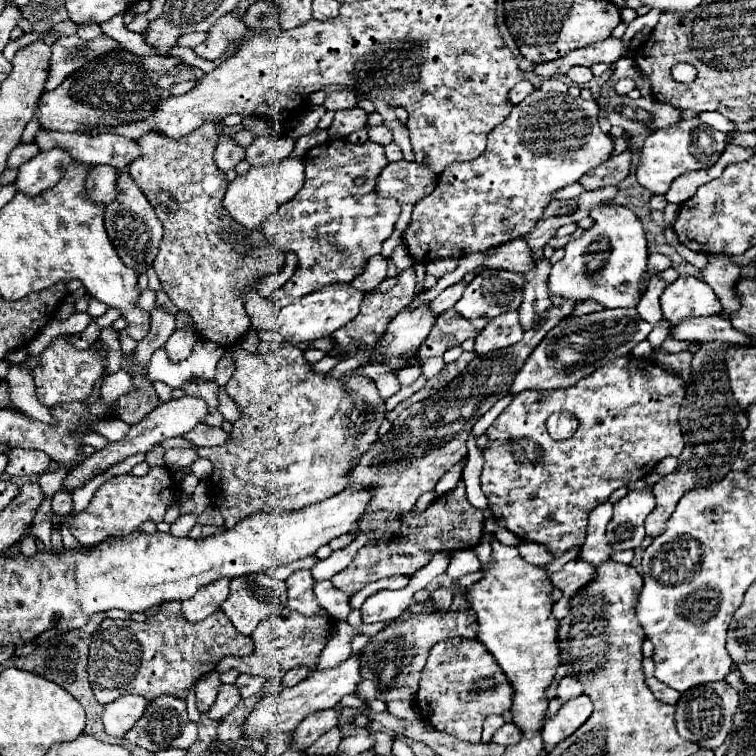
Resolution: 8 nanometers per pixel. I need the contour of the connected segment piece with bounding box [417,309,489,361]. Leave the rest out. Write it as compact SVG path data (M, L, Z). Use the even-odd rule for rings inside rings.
M449 309L437 317L437 323L433 325L429 337L419 347L417 357L427 359L433 355L443 355L447 349L461 345L465 339L475 339L481 329L487 325L487 317L479 319L465 319L455 309Z

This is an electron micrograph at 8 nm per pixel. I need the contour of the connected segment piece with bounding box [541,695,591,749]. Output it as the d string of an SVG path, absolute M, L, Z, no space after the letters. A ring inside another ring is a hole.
M579 695L579 697L571 699L571 701L567 701L557 711L555 717L545 721L545 725L541 729L545 747L551 749L559 741L569 737L575 729L579 729L579 725L583 725L583 721L587 721L589 715L591 715L591 699L587 695Z

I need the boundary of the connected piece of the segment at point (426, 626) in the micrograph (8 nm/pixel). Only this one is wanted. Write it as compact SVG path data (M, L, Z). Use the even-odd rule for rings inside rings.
M431 611L431 613L413 613L407 621L393 621L383 631L379 631L375 637L371 637L369 645L361 651L361 685L357 689L359 697L363 699L381 699L385 703L391 701L411 701L415 697L415 689L419 685L419 673L427 661L431 645L437 641L447 639L447 635L453 637L475 637L477 633L477 621L475 615L469 611Z

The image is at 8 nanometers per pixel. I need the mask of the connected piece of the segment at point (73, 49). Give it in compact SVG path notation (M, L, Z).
M77 35L61 37L51 45L51 73L45 83L45 91L51 91L61 85L61 81L73 73L73 69L79 69L79 65L85 65L87 61L119 47L119 43L111 37L99 37L93 41L83 41Z

